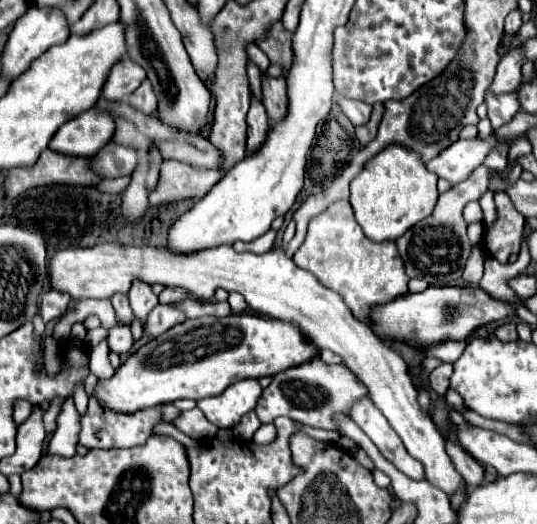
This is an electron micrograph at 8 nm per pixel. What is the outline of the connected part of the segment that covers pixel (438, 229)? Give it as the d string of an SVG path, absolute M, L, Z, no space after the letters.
M480 165L470 173L470 177L458 185L454 185L450 191L438 197L436 207L430 217L414 225L408 233L404 233L400 239L396 239L396 247L400 251L400 257L406 265L408 277L426 279L430 285L452 285L450 281L458 281L462 277L466 259L472 253L472 243L466 235L466 221L462 217L462 209L470 201L478 201L488 191L488 179L490 169Z

